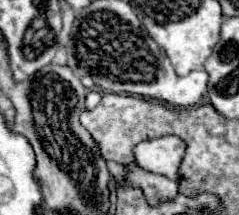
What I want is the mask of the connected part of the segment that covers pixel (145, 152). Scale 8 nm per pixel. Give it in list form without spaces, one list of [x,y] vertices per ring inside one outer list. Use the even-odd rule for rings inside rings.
[[[176,136],[142,140],[134,146],[134,156],[144,170],[176,180],[180,158],[184,156],[184,140]]]

